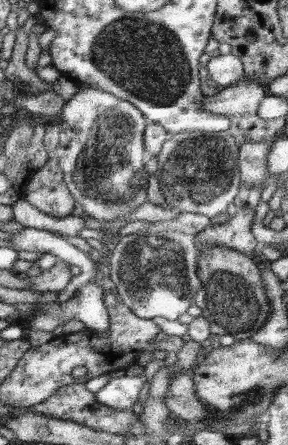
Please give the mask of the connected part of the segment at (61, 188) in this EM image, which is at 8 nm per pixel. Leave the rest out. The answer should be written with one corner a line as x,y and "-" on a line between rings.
54,158
46,161
39,170
30,172
20,196
51,217
67,217
77,206
75,196
63,179
62,168

